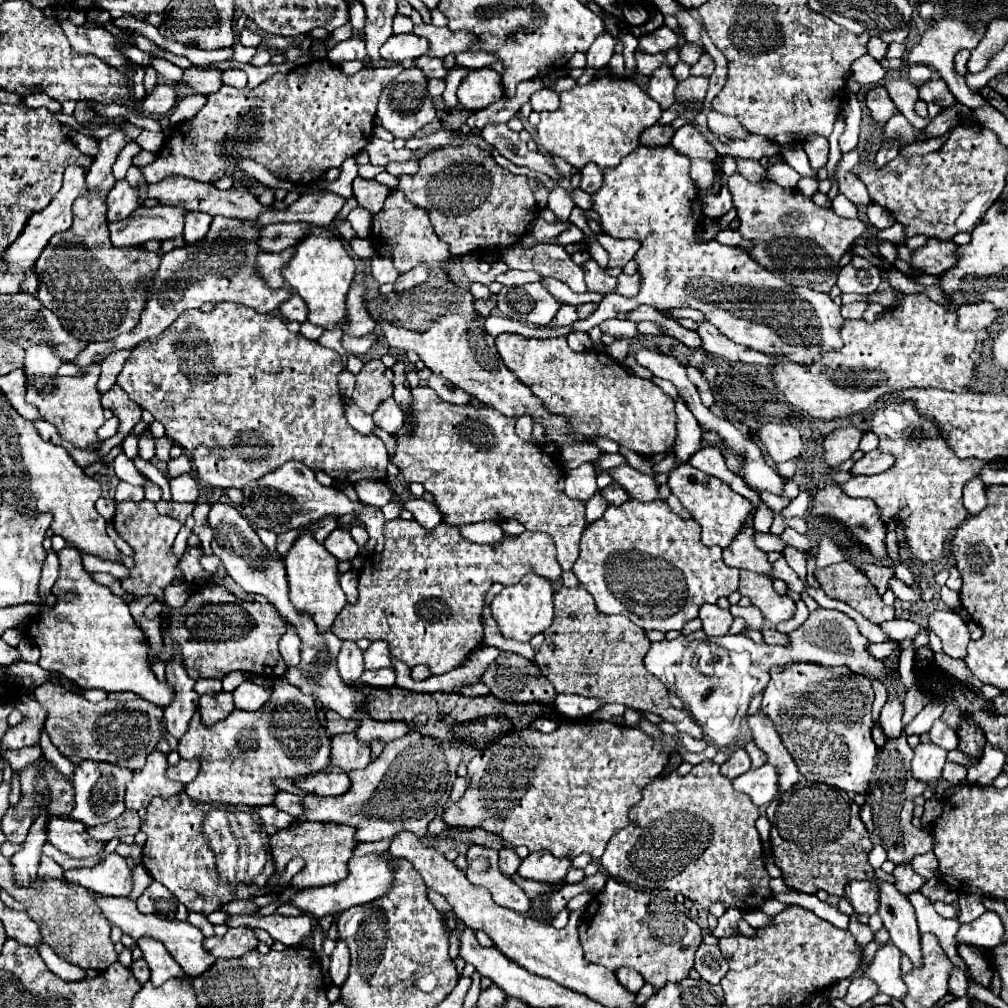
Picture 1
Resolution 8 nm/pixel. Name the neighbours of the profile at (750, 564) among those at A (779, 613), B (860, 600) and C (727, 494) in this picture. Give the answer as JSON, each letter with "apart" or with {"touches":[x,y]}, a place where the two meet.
{"A":{"touches":[756,572]},"B":"apart","C":{"touches":[741,528]}}

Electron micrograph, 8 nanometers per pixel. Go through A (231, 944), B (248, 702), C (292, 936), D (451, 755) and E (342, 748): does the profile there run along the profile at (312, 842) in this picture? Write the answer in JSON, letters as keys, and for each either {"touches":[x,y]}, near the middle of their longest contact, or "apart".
{"A":"apart","B":"apart","C":"apart","D":{"touches":[335,823]},"E":"apart"}

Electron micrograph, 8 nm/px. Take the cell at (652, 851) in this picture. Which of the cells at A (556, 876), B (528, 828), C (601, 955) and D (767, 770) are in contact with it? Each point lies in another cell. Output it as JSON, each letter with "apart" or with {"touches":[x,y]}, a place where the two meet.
{"A":"apart","B":{"touches":[628,814]},"C":{"touches":[629,884]},"D":{"touches":[744,793]}}

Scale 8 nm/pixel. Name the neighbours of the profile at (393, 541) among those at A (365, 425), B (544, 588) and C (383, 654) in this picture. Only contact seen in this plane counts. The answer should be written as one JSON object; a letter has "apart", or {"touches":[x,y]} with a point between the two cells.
{"A":"apart","B":{"touches":[534,574]},"C":{"touches":[387,645]}}

